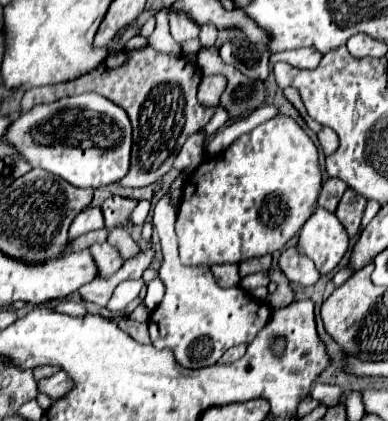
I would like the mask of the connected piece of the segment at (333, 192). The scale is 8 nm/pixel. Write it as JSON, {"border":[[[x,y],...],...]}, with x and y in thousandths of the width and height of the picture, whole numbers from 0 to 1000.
{"border":[[[845,425],[830,444],[825,468],[820,468],[820,492],[861,506],[881,463],[887,463],[887,454],[892,454],[892,444],[897,439],[887,439],[887,430],[876,430],[876,425]]]}

